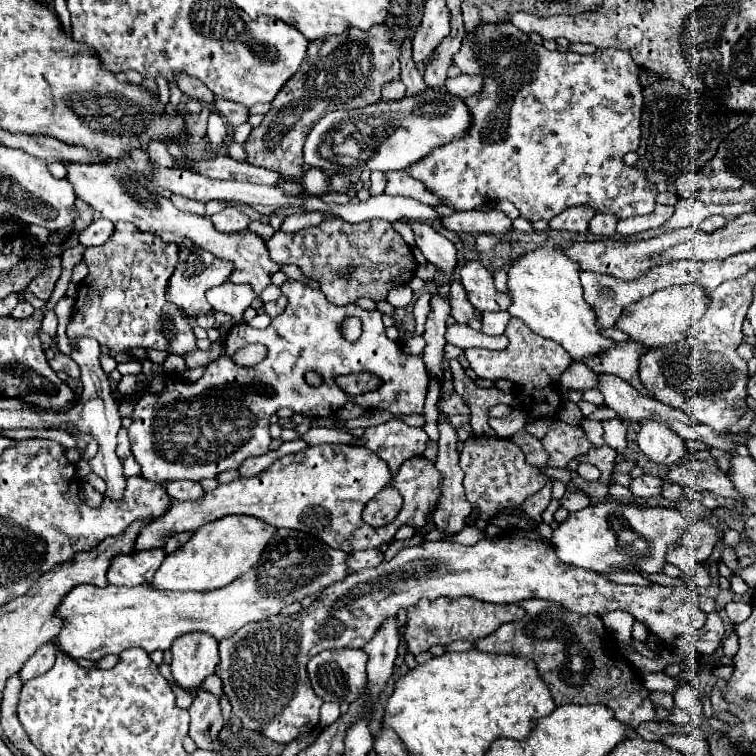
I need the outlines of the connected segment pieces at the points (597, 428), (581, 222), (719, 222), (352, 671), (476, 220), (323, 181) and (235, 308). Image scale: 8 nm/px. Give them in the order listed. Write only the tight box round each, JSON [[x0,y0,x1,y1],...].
[[581,419,603,447],[549,207,595,233],[701,215,727,233],[307,649,367,703],[443,209,511,233],[301,169,329,193],[207,281,257,325]]

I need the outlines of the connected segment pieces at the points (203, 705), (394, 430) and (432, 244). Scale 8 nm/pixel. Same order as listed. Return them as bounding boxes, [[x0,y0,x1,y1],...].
[[189,689,225,751],[359,419,429,471],[409,223,457,281]]

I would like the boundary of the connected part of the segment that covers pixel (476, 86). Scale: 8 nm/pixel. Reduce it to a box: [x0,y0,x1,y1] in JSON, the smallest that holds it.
[445,75,483,99]

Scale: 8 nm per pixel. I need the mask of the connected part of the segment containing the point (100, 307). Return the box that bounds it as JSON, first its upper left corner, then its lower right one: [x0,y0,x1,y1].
[67,223,197,355]

